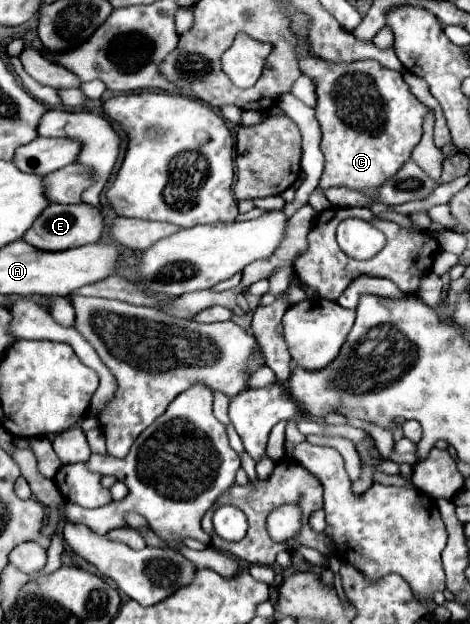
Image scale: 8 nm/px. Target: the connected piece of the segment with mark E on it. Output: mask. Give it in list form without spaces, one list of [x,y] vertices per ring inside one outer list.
[[[51,204],[37,216],[35,224],[25,232],[23,240],[35,248],[45,248],[45,252],[61,252],[61,248],[75,248],[83,244],[97,242],[103,232],[103,214],[99,208],[87,204]]]

